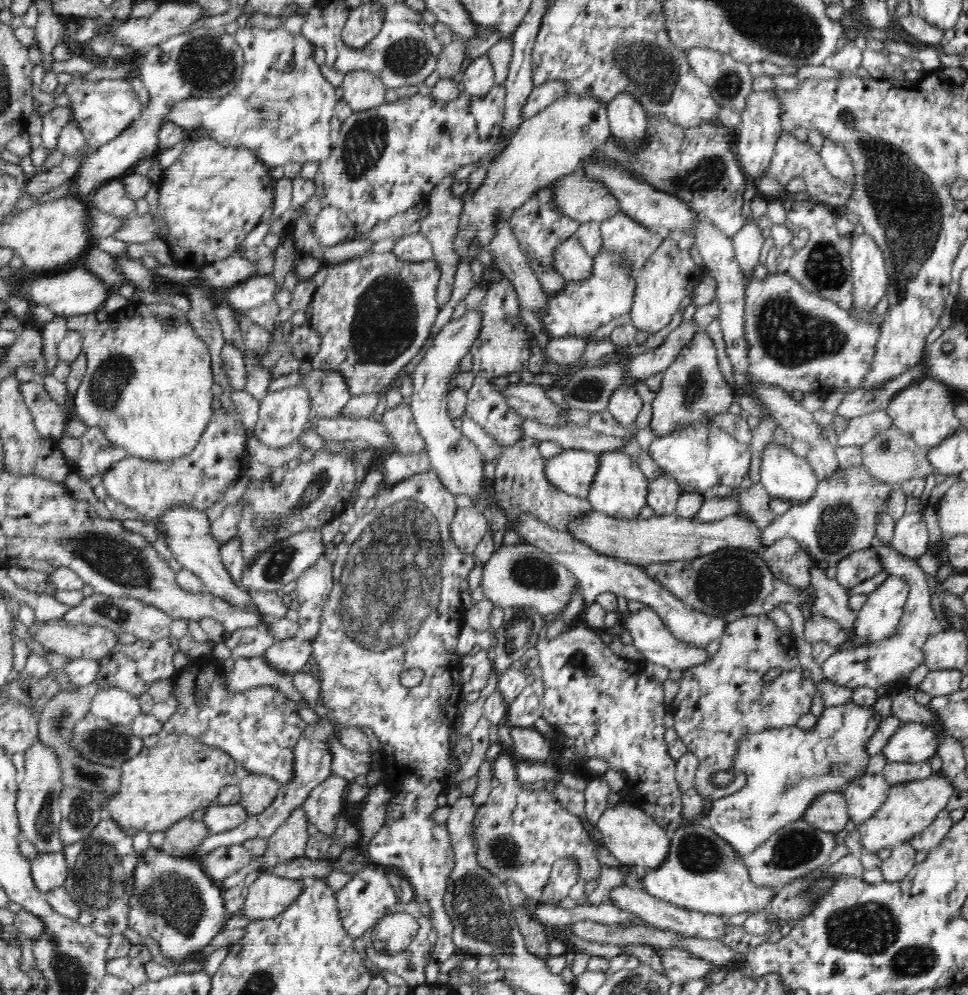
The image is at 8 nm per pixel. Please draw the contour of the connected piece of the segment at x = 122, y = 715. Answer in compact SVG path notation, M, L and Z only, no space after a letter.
M111 687L97 692L95 699L92 699L91 713L92 716L103 717L104 720L112 723L130 725L133 720L136 720L136 716L148 712L148 708L152 708L152 700L148 700L148 696L129 695L128 692Z

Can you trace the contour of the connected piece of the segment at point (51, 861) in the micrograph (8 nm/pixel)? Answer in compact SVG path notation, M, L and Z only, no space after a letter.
M63 852L38 853L31 860L31 875L36 888L46 895L65 884L68 876L67 860Z

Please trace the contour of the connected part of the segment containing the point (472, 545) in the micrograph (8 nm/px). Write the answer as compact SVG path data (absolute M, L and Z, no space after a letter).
M477 506L457 508L450 524L450 535L457 548L465 554L472 554L484 534L488 532L488 520Z

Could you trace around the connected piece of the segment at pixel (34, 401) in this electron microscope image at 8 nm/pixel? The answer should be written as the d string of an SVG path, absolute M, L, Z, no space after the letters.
M36 381L19 382L19 391L33 416L37 432L54 443L65 434L66 413L62 405L52 399L44 384Z

